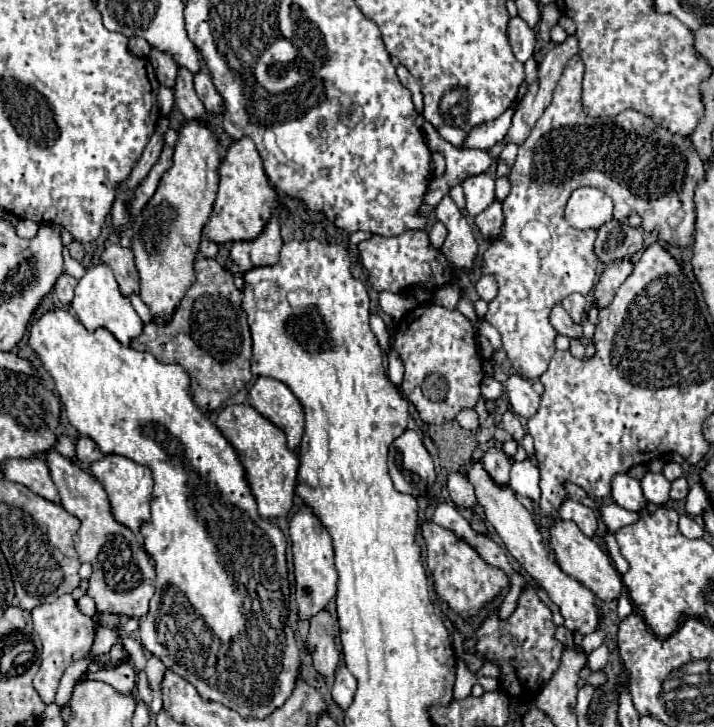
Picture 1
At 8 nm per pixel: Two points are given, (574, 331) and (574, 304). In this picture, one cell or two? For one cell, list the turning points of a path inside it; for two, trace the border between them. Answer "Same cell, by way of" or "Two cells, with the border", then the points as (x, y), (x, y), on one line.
Two cells, with the border (561, 303), (562, 307), (566, 309), (568, 315), (570, 315), (570, 317), (573, 319), (573, 322), (580, 325)

